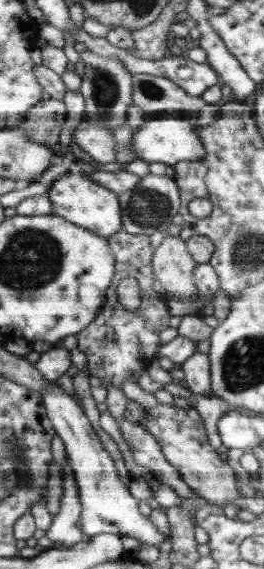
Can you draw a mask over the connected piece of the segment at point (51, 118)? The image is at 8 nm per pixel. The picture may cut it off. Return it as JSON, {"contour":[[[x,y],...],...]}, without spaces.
{"contour":[[[49,98],[37,101],[25,115],[22,123],[25,137],[29,141],[35,141],[39,145],[47,145],[53,149],[54,157],[51,159],[53,165],[61,164],[64,156],[59,144],[59,135],[65,120],[67,109],[61,100]]]}

